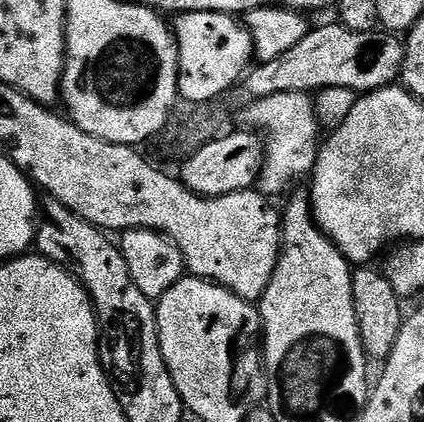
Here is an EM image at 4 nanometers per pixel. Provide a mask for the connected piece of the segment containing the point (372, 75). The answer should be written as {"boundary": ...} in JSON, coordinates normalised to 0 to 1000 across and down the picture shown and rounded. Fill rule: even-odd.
{"boundary":[[[783,50],[767,64],[738,62],[693,116],[675,116],[646,145],[606,147],[571,190],[578,237],[637,230],[646,220],[748,220],[771,206],[804,206],[837,220],[927,204],[943,185],[953,97],[941,81],[903,71],[828,73]]]}

